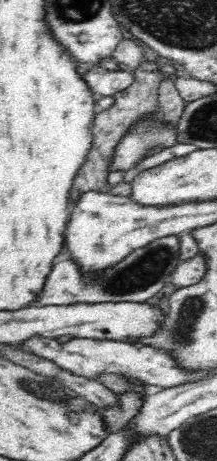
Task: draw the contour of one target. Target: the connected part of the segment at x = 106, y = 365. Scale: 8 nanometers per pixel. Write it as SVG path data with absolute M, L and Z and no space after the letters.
M37 334L23 340L22 345L35 355L54 361L65 370L91 379L95 379L101 372L115 372L125 378L131 377L143 383L168 388L200 378L200 375L195 373L184 375L184 372L176 368L175 362L166 353L159 352L158 349L123 343L122 340L92 340L74 337L66 343L59 343L56 338Z

